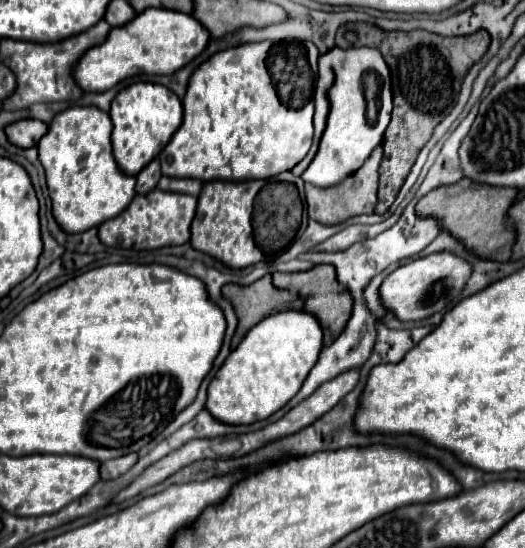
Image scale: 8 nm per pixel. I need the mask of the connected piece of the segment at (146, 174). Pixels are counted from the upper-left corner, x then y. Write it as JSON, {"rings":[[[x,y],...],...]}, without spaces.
{"rings":[[[155,158],[151,164],[147,164],[139,174],[137,174],[137,194],[147,194],[149,190],[157,188],[157,182],[161,178],[161,170],[159,170],[159,160]]]}

